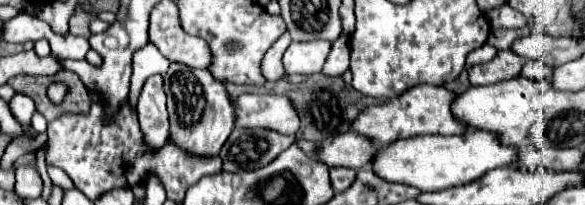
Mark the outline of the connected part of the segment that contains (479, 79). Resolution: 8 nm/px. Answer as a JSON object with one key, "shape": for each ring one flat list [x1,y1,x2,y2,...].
{"shape":[[510,49,496,53,488,63,480,63,468,69,468,79,472,85,492,85,498,81,518,77,526,59,514,55]]}

